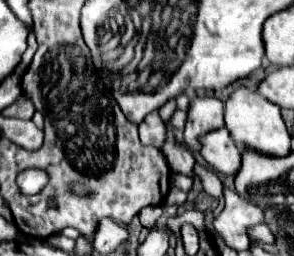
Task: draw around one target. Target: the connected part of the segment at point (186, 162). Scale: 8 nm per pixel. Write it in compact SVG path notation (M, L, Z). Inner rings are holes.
M167 122L165 126L167 126L167 138L165 138L165 144L161 146L161 150L165 150L165 158L167 158L169 166L175 168L175 172L193 176L195 158L193 158L191 150L189 150L185 144L179 144L179 142L175 140L173 130L171 130L171 122Z

